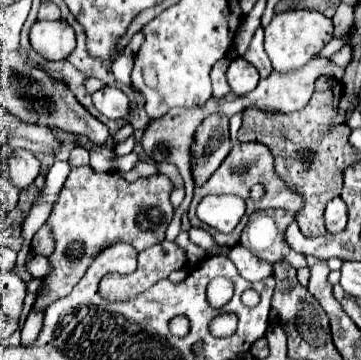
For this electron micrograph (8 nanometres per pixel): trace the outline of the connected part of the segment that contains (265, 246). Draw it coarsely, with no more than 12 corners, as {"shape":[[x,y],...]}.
{"shape":[[257,210],[241,246],[271,264],[287,260],[296,270],[306,257],[283,240],[295,218],[287,210]]}

